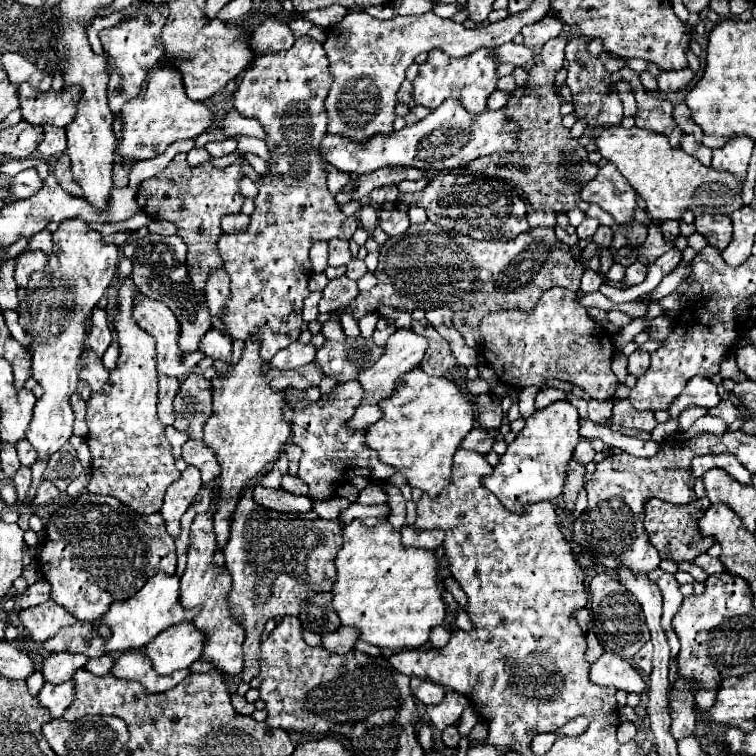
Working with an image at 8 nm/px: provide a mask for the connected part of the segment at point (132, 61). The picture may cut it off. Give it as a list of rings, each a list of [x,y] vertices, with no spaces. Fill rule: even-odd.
[[[145,1],[145,9],[139,11],[133,19],[125,19],[117,23],[111,29],[99,31],[99,41],[111,41],[109,53],[113,53],[113,63],[109,65],[109,83],[107,83],[107,97],[109,107],[113,113],[119,113],[123,103],[139,95],[147,71],[161,59],[163,47],[161,47],[161,27],[165,25],[165,5],[161,11],[157,11],[157,5],[151,1]]]

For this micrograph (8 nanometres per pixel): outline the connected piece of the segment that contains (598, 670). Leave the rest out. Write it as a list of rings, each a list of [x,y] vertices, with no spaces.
[[[603,653],[599,661],[591,665],[589,677],[593,683],[603,687],[611,685],[615,689],[623,689],[627,693],[637,693],[637,695],[645,691],[645,681],[639,675],[639,671],[635,671],[625,659],[621,659],[615,653]]]

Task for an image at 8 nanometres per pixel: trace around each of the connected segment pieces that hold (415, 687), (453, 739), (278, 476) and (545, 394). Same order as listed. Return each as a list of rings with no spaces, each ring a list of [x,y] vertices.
[[[411,677],[411,691],[415,695],[415,699],[419,699],[423,705],[433,705],[433,703],[441,703],[441,699],[445,699],[445,687],[429,681],[429,679],[419,679],[419,677]]]
[[[451,725],[451,727],[447,727],[445,731],[443,731],[443,741],[445,741],[445,745],[447,747],[457,747],[459,745],[459,739],[461,739],[461,735],[459,735],[459,731],[457,731],[457,727],[455,725]]]
[[[277,463],[273,465],[271,471],[267,471],[263,477],[261,477],[261,485],[269,487],[269,489],[277,489],[281,485],[281,479],[283,479],[283,471],[285,467],[277,467]]]
[[[541,389],[535,399],[535,409],[545,409],[553,401],[565,401],[565,399],[567,399],[567,393],[561,389]]]

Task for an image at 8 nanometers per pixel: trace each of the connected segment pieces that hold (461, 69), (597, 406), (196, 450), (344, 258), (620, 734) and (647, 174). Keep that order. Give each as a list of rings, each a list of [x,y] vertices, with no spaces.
[[[477,49],[471,55],[455,59],[445,55],[443,51],[433,51],[427,63],[419,67],[419,75],[413,81],[415,103],[429,109],[437,109],[445,99],[459,99],[469,113],[485,111],[487,99],[497,89],[497,81],[499,81],[497,61],[493,61],[491,55],[493,55],[491,49]]]
[[[591,399],[589,401],[589,419],[595,423],[601,423],[601,425],[609,425],[611,407],[613,407],[611,401],[593,401]]]
[[[189,439],[183,445],[183,459],[201,471],[203,483],[217,479],[217,475],[221,473],[221,467],[217,467],[217,459],[215,459],[213,451],[209,451],[205,447],[205,441],[201,441],[201,439],[195,439],[195,441]]]
[[[341,239],[329,241],[329,265],[339,267],[339,265],[347,265],[349,261],[351,261],[349,243],[341,241]]]
[[[627,721],[627,723],[621,723],[621,725],[619,725],[619,729],[617,729],[617,739],[619,739],[619,743],[627,743],[627,741],[631,741],[631,739],[635,737],[635,733],[637,733],[635,725],[633,725],[631,721]]]
[[[613,125],[605,127],[603,133],[593,141],[597,143],[599,153],[609,159],[621,171],[621,175],[625,175],[629,185],[645,199],[647,213],[659,221],[679,219],[685,211],[693,211],[695,215],[731,215],[735,209],[743,207],[741,181],[737,189],[737,179],[733,175],[701,165],[691,155],[685,155],[685,151],[671,147],[669,139],[661,133],[651,133],[639,127],[625,129],[621,125]]]

